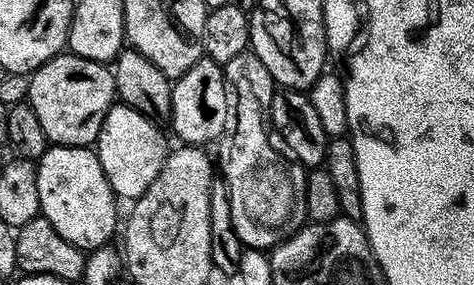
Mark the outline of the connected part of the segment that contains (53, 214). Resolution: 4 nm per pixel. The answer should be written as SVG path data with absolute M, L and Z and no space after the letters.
M49 146L36 163L36 172L40 215L50 221L50 225L54 225L54 229L58 229L58 233L62 233L66 241L70 241L70 245L91 253L97 247L105 246L115 231L117 234L118 196L110 181L106 181L106 173L92 147Z

